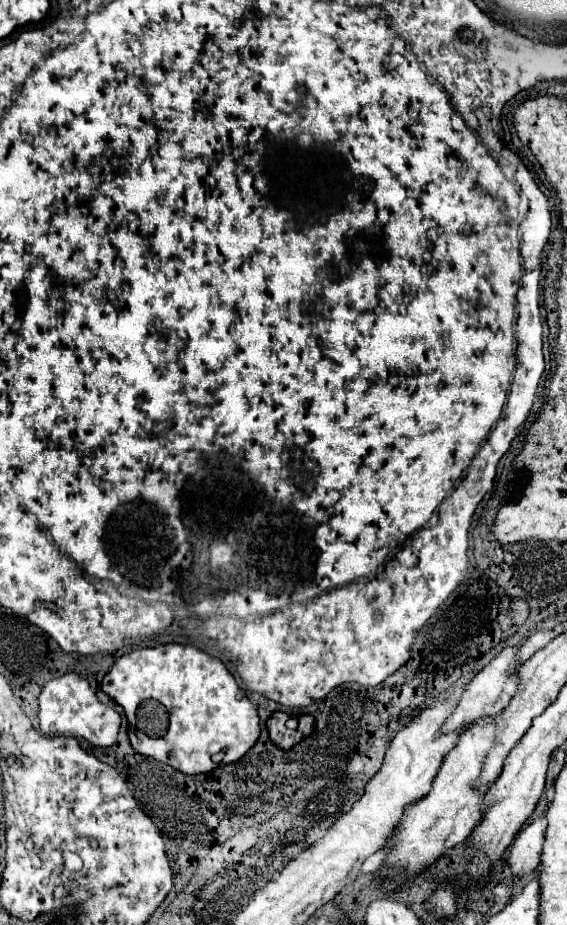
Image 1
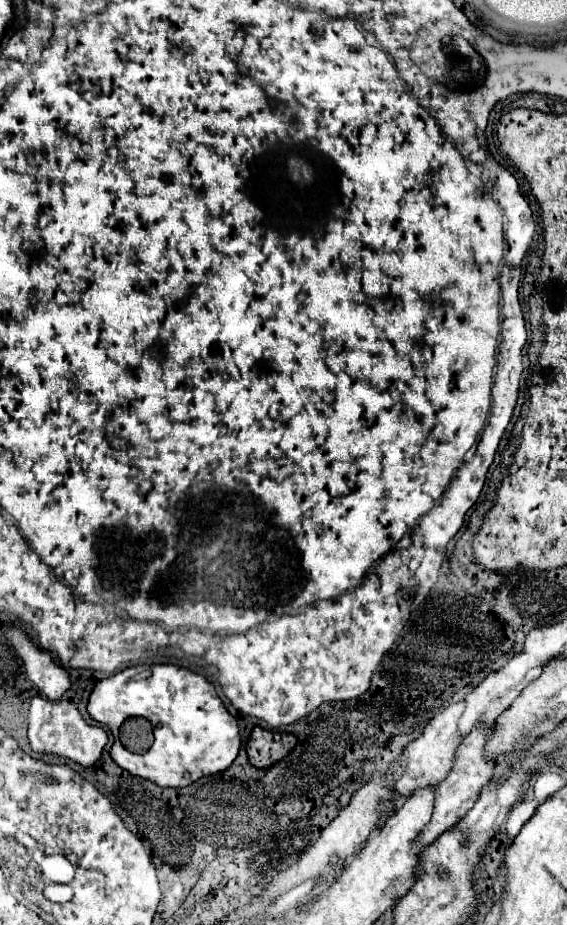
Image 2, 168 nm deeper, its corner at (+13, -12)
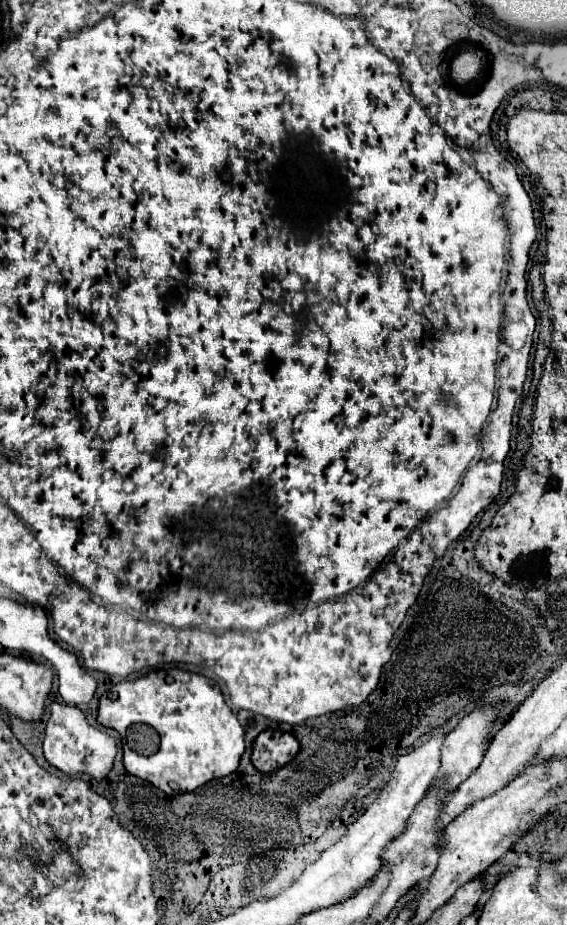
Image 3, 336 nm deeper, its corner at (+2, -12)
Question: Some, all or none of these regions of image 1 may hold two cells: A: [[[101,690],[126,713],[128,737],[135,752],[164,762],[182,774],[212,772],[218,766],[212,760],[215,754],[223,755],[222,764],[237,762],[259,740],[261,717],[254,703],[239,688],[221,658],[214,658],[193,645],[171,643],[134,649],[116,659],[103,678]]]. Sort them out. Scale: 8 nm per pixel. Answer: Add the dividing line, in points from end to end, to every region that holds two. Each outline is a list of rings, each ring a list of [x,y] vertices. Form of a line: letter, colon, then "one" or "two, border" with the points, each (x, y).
A: one

